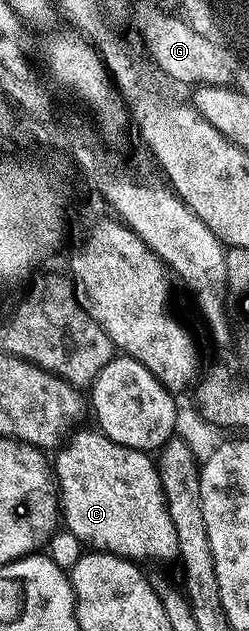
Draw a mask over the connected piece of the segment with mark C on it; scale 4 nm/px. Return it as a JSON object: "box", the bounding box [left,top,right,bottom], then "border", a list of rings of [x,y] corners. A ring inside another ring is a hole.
{"box":[53,428,179,559],"border":[[[90,428],[80,433],[72,432],[53,457],[53,476],[57,482],[61,521],[65,529],[72,532],[84,546],[101,553],[128,559],[174,558],[179,552],[177,527],[173,527],[173,519],[167,510],[156,458],[142,449],[121,447],[121,443],[113,443],[113,439],[100,433],[98,428]]]}

